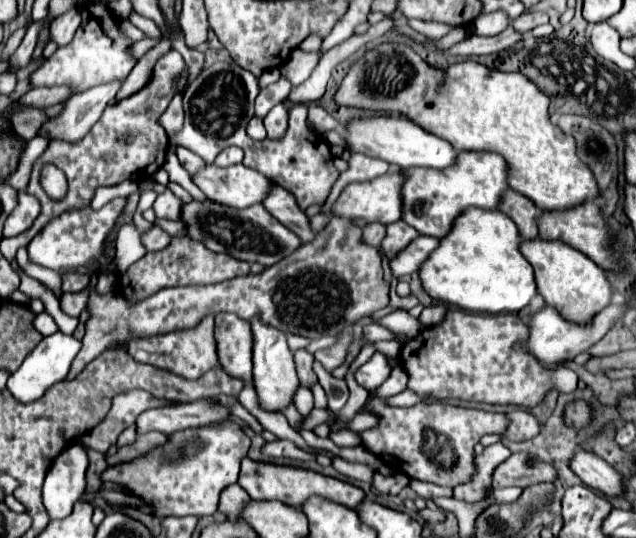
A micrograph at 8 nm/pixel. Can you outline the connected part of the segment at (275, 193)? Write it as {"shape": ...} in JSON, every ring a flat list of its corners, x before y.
{"shape":[[272,186,268,198,264,200,264,206,274,218,278,218,288,230,292,230,302,242,312,242,312,238,316,238,316,232,310,228,308,216,300,210,294,196,286,192,284,188]]}

